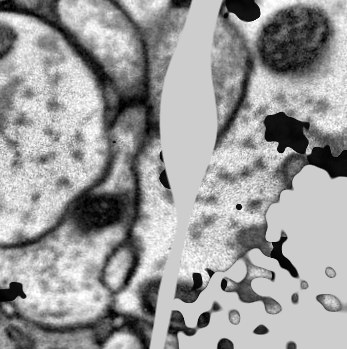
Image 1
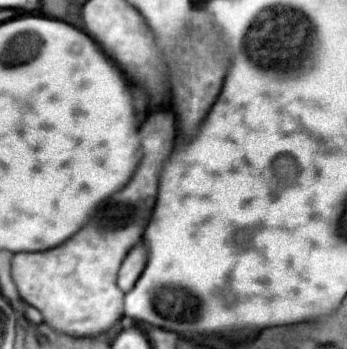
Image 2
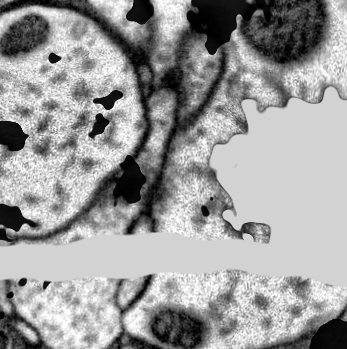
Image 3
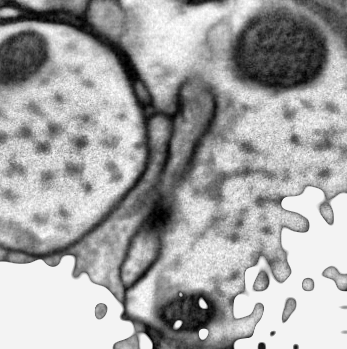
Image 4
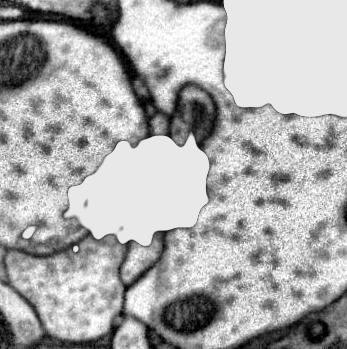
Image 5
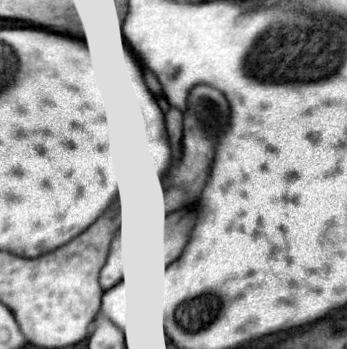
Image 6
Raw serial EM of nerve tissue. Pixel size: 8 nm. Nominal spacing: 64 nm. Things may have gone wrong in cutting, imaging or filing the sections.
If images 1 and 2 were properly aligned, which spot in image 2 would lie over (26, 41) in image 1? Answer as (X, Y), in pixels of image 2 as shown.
(54, 48)

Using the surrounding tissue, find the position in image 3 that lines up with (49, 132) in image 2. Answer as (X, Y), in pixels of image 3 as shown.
(52, 111)

